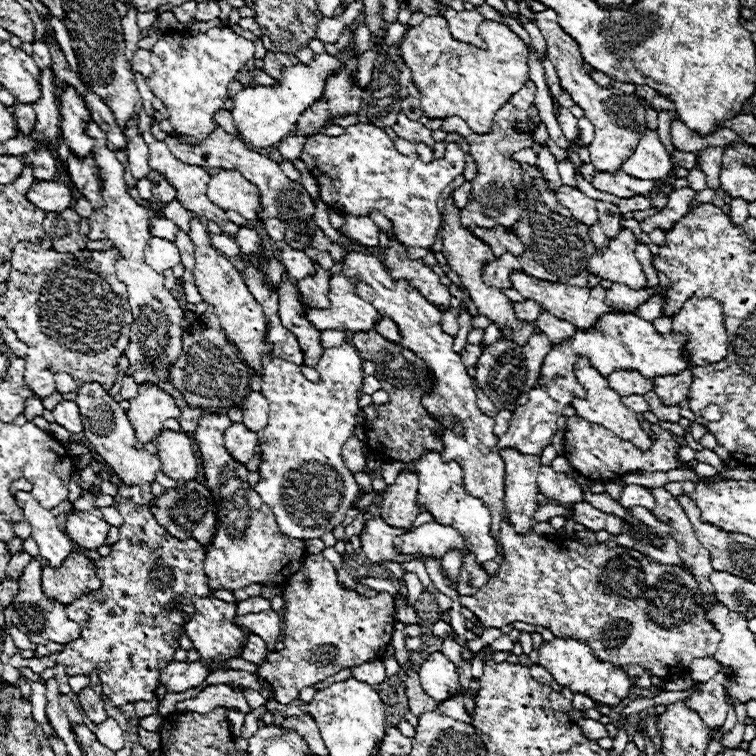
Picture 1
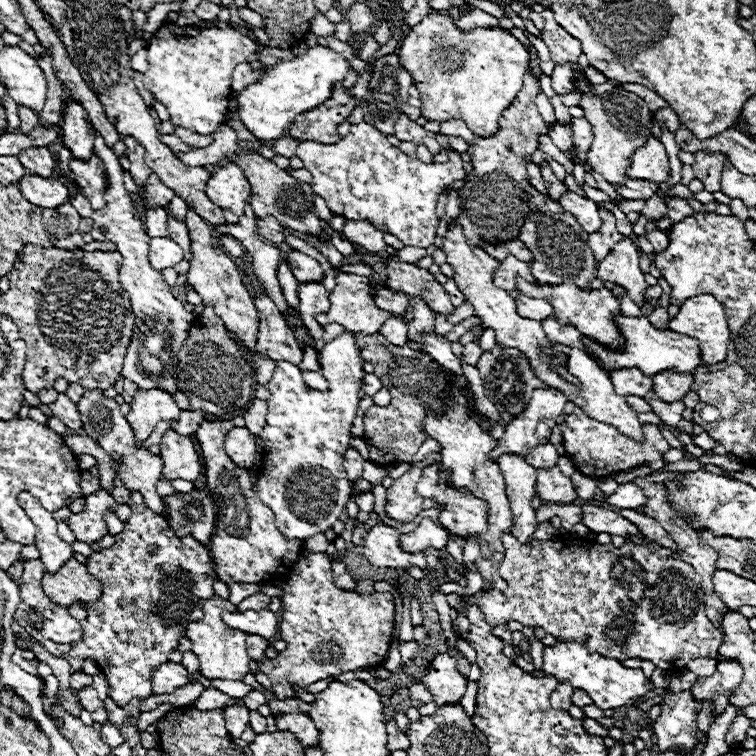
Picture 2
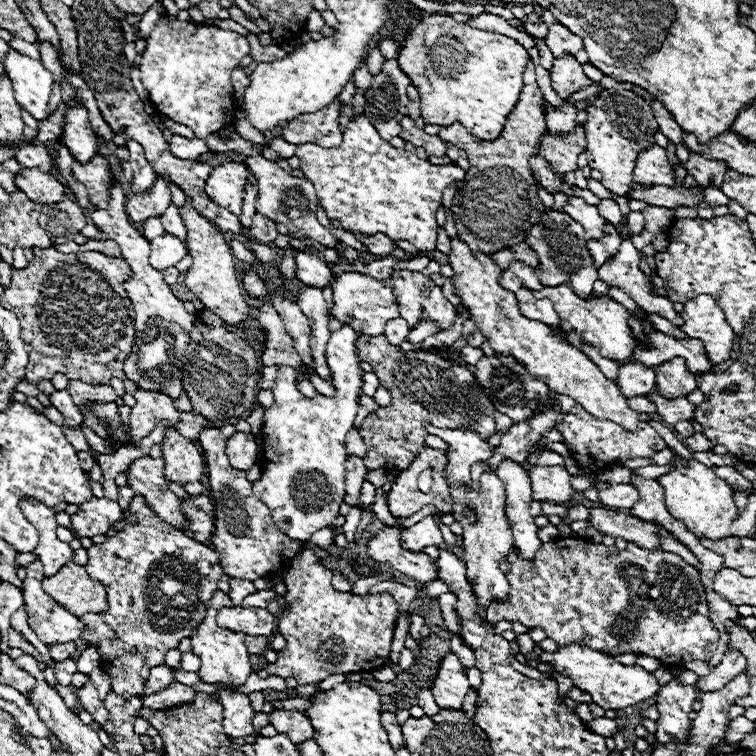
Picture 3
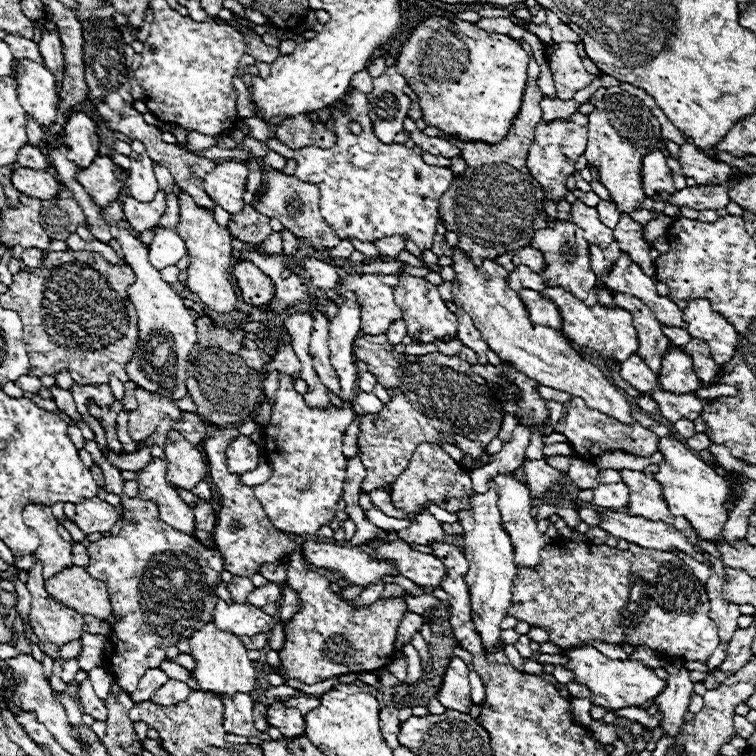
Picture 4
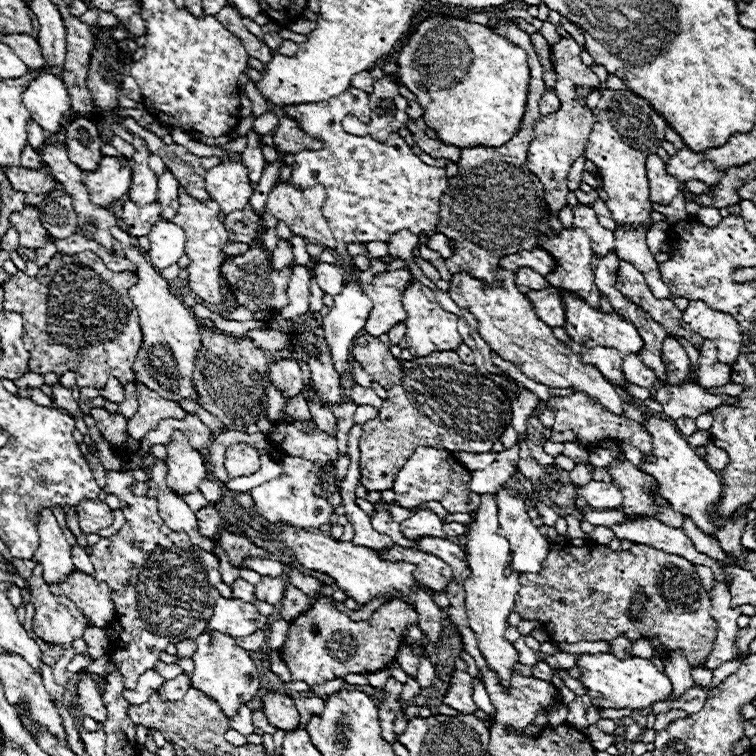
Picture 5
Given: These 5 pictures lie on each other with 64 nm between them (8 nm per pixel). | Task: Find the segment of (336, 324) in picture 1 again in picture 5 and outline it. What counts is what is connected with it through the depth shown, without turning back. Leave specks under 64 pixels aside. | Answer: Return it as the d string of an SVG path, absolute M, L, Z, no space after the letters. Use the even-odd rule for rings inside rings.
M374 276L374 286L364 286L362 292L370 296L374 308L370 312L370 318L366 322L366 332L372 336L388 334L394 324L400 324L406 320L406 310L402 304L402 292L394 286L384 284L380 276Z

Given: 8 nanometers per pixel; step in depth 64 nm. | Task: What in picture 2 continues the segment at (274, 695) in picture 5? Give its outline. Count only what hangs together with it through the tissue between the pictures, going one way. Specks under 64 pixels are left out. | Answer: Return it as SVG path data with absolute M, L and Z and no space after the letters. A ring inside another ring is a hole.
M302 712L280 714L280 716L276 716L276 728L292 732L296 736L296 740L302 742L302 746L318 744L318 730L308 714L302 714Z

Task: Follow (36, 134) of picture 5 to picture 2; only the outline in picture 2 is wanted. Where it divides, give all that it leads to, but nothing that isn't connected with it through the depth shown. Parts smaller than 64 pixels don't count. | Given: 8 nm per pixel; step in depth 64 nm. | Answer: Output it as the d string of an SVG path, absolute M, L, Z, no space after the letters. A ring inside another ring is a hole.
M18 106L18 114L22 118L22 134L30 134L38 126L38 116L34 116L26 106Z

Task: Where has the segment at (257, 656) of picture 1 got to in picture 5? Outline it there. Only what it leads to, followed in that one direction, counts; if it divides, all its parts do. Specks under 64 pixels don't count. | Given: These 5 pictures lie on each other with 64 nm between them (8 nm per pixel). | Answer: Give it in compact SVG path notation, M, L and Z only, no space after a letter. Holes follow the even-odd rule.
M258 630L258 632L254 632L254 634L246 636L246 638L236 638L236 642L238 642L238 646L242 646L244 650L252 650L252 652L256 652L258 648L264 646L266 636L264 636L262 630Z

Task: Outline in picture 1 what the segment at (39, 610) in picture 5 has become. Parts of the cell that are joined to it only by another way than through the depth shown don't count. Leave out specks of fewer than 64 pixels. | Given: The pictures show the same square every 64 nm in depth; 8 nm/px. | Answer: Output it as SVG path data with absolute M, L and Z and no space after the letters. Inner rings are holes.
M38 560L28 562L24 568L24 574L18 580L18 594L14 600L16 608L10 614L10 620L24 634L28 634L30 640L36 644L46 644L48 640L58 642L58 644L68 644L80 636L80 626L64 614L64 604L46 598L46 594L42 592L42 586L40 586L40 578L42 578L42 564Z

